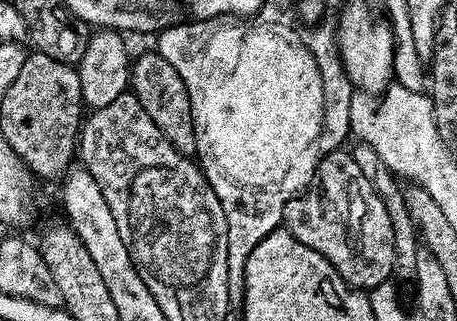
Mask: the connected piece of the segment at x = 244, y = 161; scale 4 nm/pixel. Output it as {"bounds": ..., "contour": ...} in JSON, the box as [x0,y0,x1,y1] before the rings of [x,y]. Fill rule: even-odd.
{"bounds":[156,16,321,304],"contour":[[[230,16],[221,18],[199,18],[190,22],[175,21],[174,25],[166,27],[157,35],[158,46],[156,52],[180,72],[180,80],[184,80],[184,88],[188,88],[188,100],[192,104],[192,120],[194,121],[194,135],[196,136],[196,148],[194,154],[202,174],[208,185],[214,189],[220,204],[224,208],[226,217],[226,239],[228,240],[228,296],[231,303],[238,304],[242,301],[244,292],[244,268],[248,264],[248,256],[252,256],[252,248],[268,236],[268,232],[279,229],[283,225],[286,207],[291,205],[299,197],[300,192],[305,191],[311,185],[306,174],[314,174],[310,170],[310,162],[302,162],[302,150],[306,150],[306,142],[318,134],[318,118],[321,116],[321,86],[319,85],[318,71],[310,61],[310,55],[302,50],[297,43],[293,43],[290,33],[283,29],[271,29],[270,27],[251,27],[246,20],[235,20]]]}

